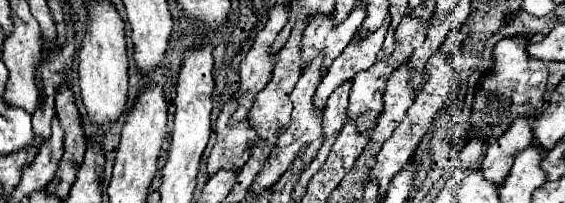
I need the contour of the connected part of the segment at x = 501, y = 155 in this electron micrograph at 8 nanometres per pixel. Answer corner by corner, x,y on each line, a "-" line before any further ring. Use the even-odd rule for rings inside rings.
514,120
508,132
504,132
500,140
488,146
488,152
480,166
482,176
492,184
500,184
504,176
508,176
514,158
530,144
532,144
532,128
528,120

